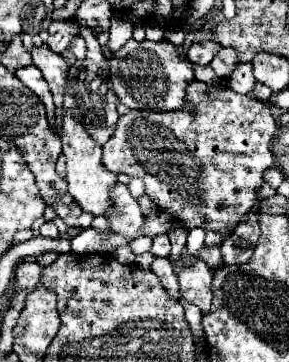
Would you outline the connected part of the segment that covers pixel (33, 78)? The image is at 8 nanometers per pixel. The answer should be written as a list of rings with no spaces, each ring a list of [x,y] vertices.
[[[30,65],[30,67],[24,67],[24,69],[16,71],[16,77],[18,77],[28,89],[32,89],[32,91],[38,95],[38,99],[44,103],[44,107],[46,107],[46,111],[48,111],[48,123],[50,123],[52,131],[58,133],[58,131],[56,131],[56,125],[54,125],[54,119],[56,119],[56,113],[54,113],[54,111],[56,111],[56,107],[54,107],[54,103],[52,103],[52,95],[50,95],[50,91],[48,91],[48,85],[44,83],[40,71],[38,71],[34,65]]]

